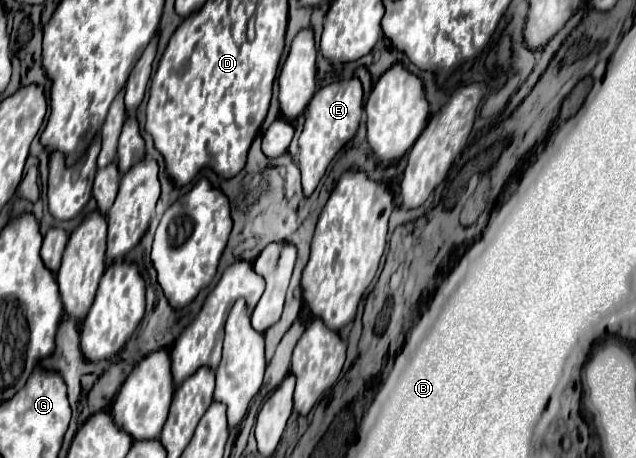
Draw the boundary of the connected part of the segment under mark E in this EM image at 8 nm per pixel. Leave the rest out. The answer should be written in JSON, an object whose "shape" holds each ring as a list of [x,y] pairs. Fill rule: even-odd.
{"shape":[[[349,78],[349,80],[339,80],[333,84],[327,84],[321,90],[317,90],[315,96],[311,98],[311,102],[305,110],[305,126],[299,136],[301,150],[297,156],[305,196],[309,196],[315,190],[315,186],[319,184],[321,176],[325,174],[329,162],[355,136],[359,120],[361,120],[361,106],[363,106],[363,86],[361,86],[359,78]]]}

